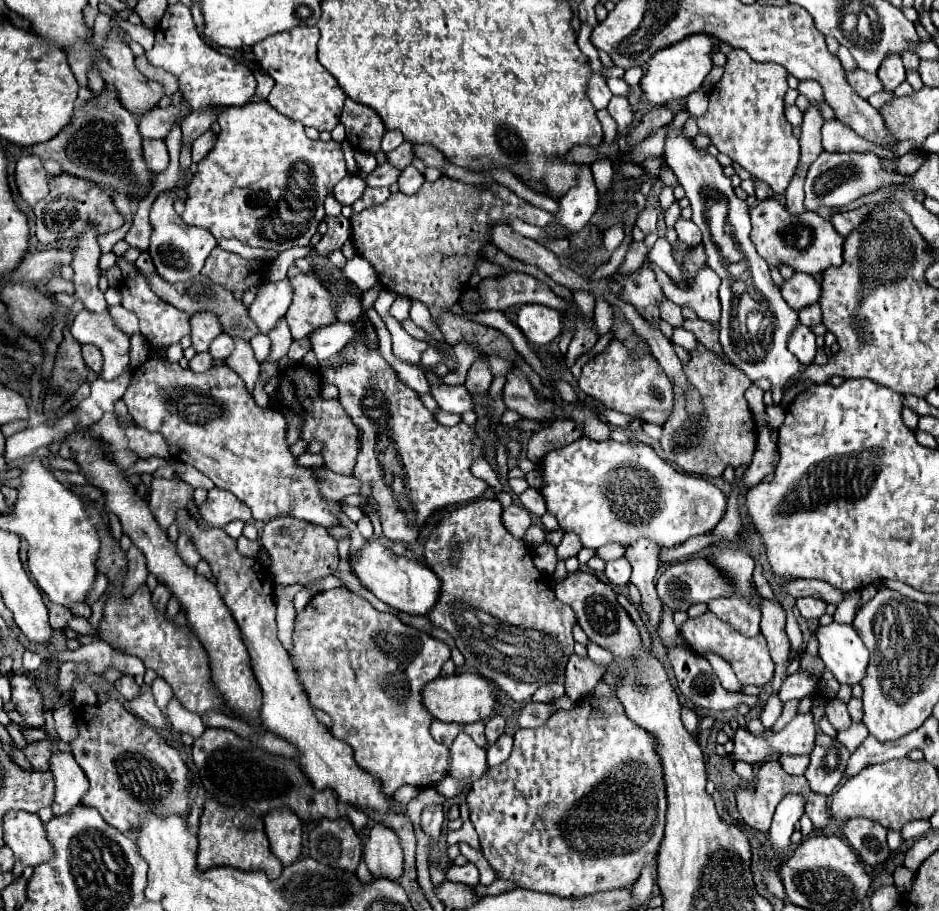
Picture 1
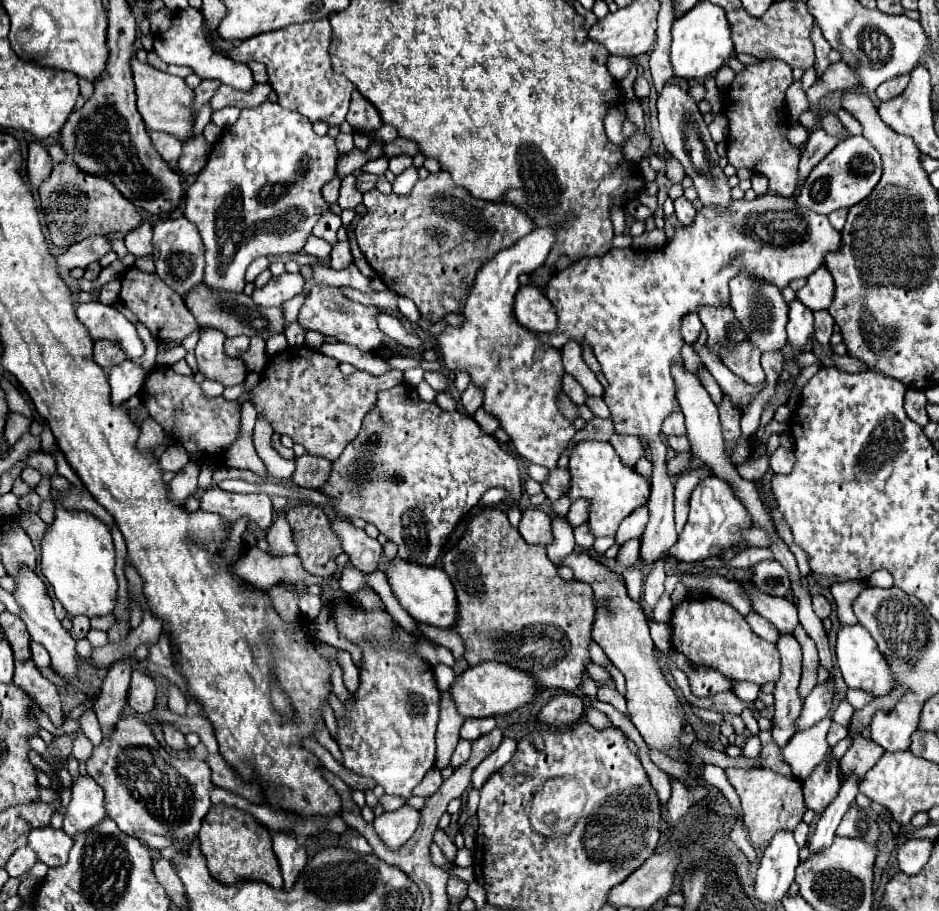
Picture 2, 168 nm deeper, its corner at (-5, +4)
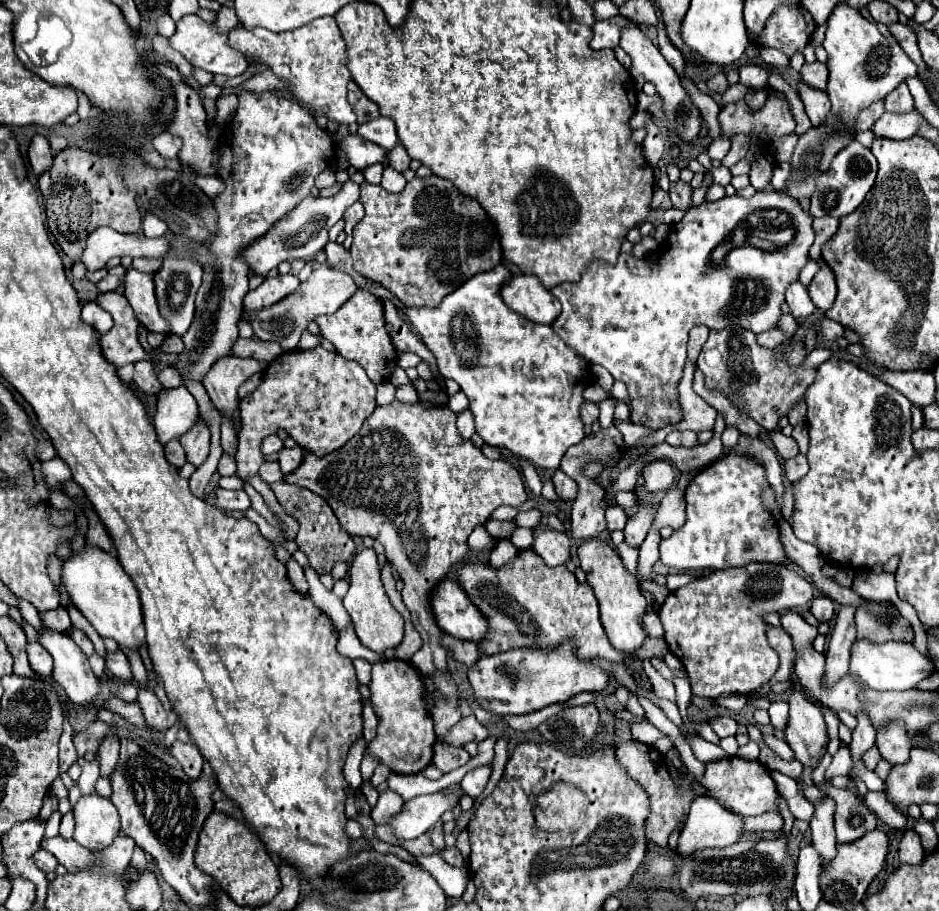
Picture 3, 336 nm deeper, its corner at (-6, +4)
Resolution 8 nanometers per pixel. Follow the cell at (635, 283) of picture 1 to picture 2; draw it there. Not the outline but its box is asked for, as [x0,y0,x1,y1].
[540,194,840,564]

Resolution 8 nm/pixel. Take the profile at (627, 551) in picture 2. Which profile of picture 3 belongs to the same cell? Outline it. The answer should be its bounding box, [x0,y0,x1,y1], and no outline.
[623,502,655,548]

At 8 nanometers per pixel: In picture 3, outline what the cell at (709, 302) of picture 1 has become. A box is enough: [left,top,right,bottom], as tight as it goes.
[697,328,815,430]

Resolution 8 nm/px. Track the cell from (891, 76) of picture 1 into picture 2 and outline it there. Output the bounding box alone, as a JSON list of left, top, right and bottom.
[876,76,908,102]

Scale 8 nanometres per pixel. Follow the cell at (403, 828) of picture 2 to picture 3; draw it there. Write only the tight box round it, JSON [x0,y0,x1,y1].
[387,794,459,840]

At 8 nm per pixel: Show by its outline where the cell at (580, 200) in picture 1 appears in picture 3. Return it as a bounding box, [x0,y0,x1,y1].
[405,264,589,470]

